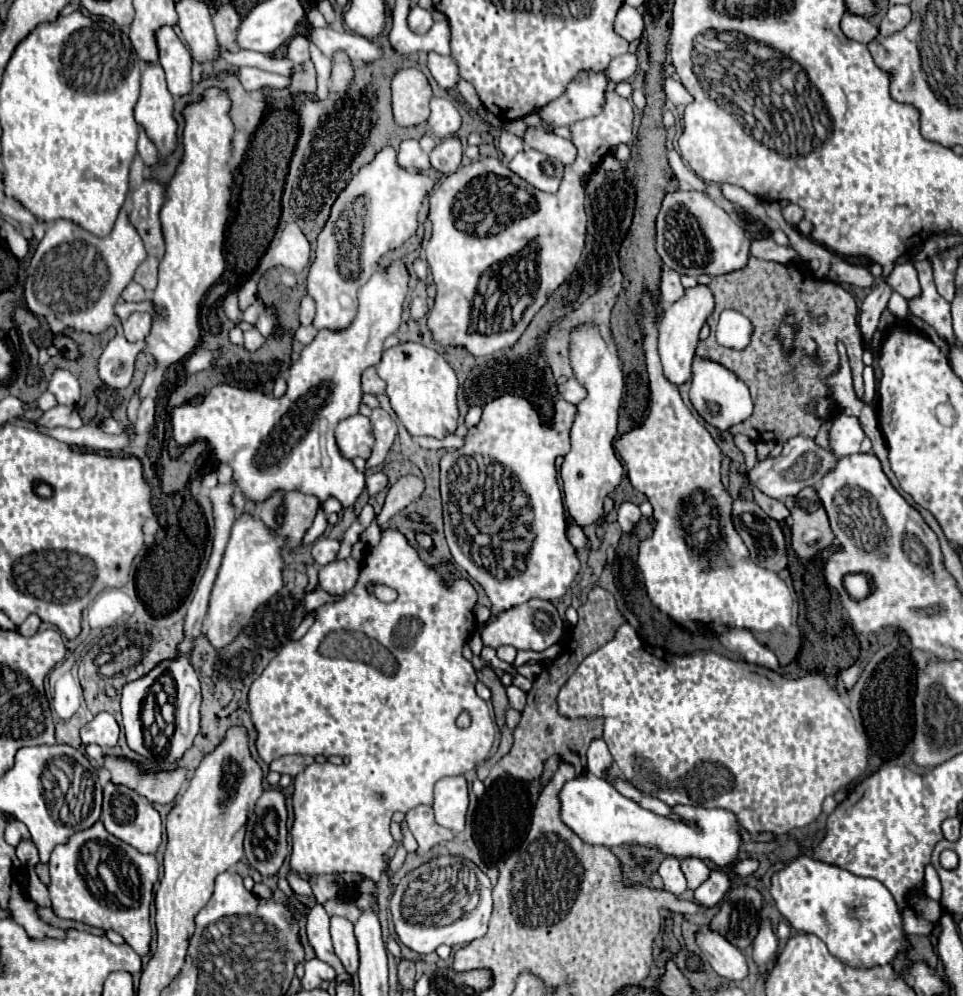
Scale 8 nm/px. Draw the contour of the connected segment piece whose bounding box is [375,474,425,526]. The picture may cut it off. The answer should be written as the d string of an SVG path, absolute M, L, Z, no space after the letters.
M403 476L399 478L391 488L389 488L389 494L385 498L385 504L383 504L383 510L375 516L375 522L379 526L389 526L391 524L391 518L401 512L405 506L409 506L413 500L417 500L425 490L425 480L419 478L419 476Z

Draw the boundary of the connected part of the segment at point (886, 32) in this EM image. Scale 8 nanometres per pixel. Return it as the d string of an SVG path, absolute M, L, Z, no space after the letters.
M891 6L879 24L879 32L883 36L891 36L891 34L903 30L909 24L909 20L911 20L909 6Z

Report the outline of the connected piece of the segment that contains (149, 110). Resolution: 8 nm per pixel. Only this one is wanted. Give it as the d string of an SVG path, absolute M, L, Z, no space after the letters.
M145 62L141 72L141 96L135 104L135 120L155 142L161 156L175 150L177 122L173 118L173 96L167 90L159 62Z

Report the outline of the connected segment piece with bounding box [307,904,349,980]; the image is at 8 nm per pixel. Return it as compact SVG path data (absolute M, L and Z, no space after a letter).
M315 904L307 916L307 940L315 950L317 958L331 964L337 970L337 980L349 978L349 974L343 970L339 958L333 952L333 944L329 936L329 914L321 904Z

